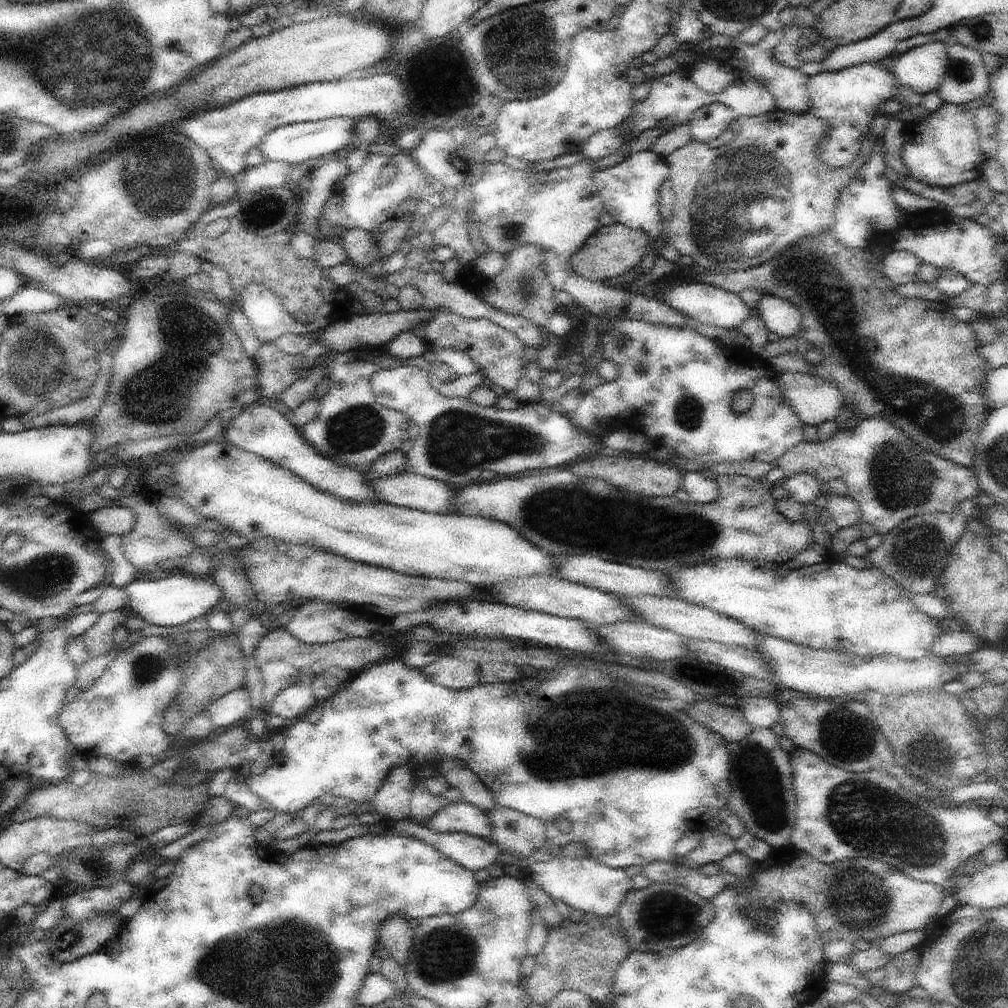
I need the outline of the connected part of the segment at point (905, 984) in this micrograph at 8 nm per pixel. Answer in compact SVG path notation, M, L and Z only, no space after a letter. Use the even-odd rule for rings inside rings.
M910 949L894 958L885 966L884 984L896 995L904 995L917 985L917 972L921 965L921 955L916 949Z

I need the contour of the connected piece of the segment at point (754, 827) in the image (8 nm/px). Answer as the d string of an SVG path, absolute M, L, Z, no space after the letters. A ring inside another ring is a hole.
M770 728L752 729L746 739L728 743L731 795L728 808L745 826L746 832L764 840L772 849L790 844L796 822L797 796L793 783L790 754L780 747L779 738Z

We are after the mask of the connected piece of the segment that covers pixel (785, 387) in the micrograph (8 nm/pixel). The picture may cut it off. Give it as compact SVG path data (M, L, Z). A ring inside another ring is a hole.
M783 372L777 378L778 386L781 388L782 396L788 401L792 410L805 425L819 427L826 421L835 420L844 406L841 389L832 381L823 379L814 372L793 373Z

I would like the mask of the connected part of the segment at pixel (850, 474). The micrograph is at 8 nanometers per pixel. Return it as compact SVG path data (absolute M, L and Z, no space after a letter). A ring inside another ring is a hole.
M882 417L862 419L854 430L836 432L821 443L804 441L797 444L773 464L756 464L756 472L764 476L772 466L781 467L788 477L810 473L820 483L842 478L848 488L847 496L859 504L862 521L874 526L882 537L910 517L922 513L952 512L963 500L975 499L982 492L971 468L922 448Z

